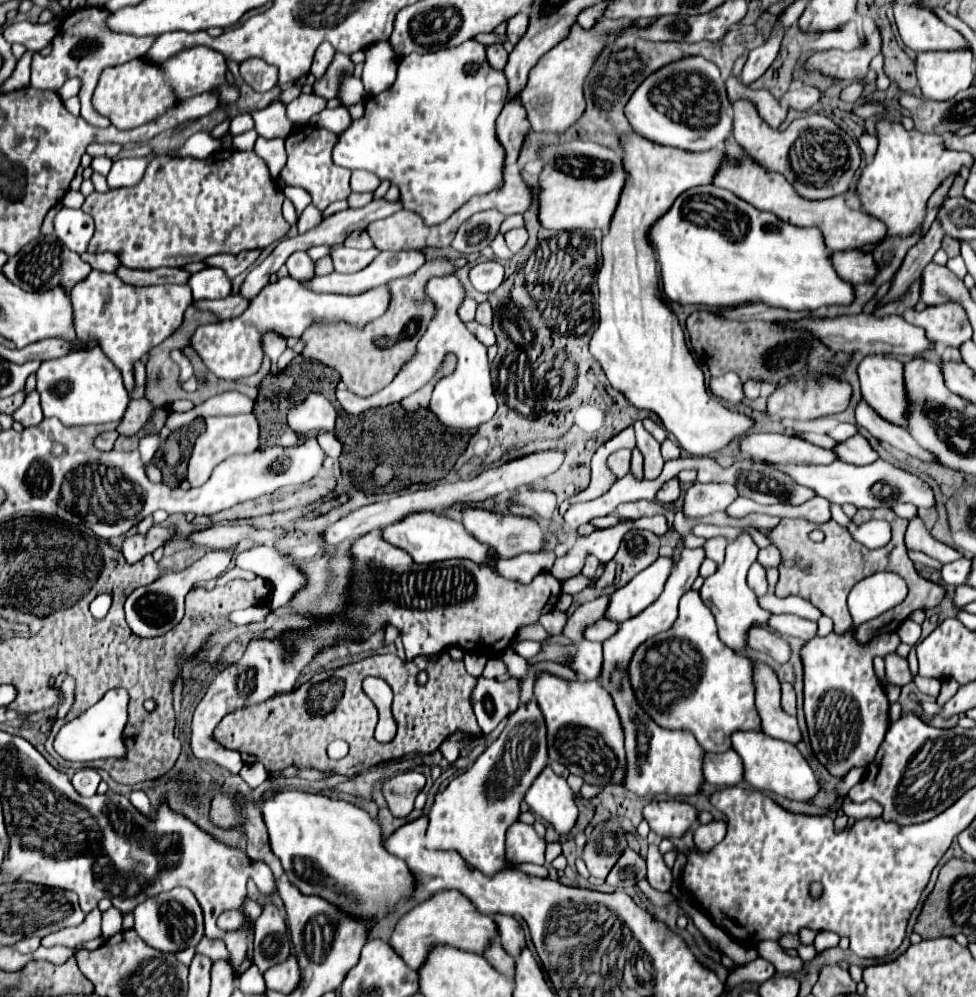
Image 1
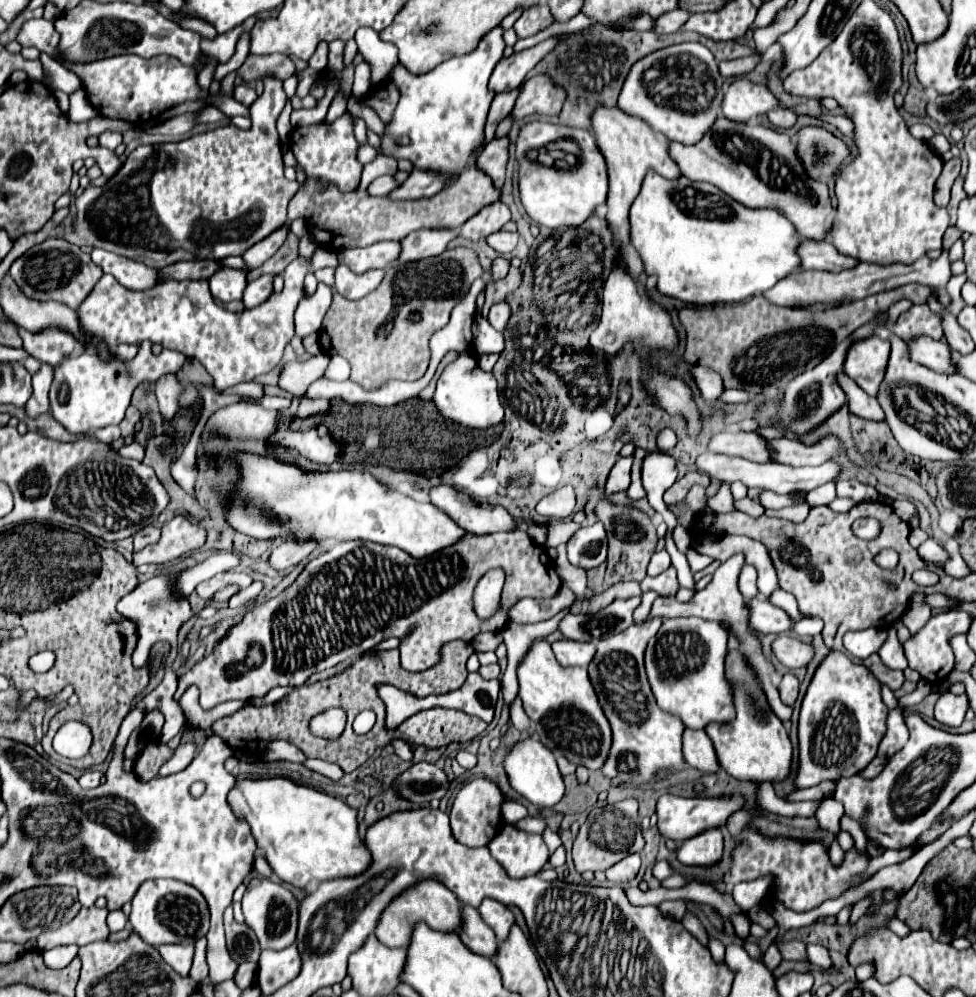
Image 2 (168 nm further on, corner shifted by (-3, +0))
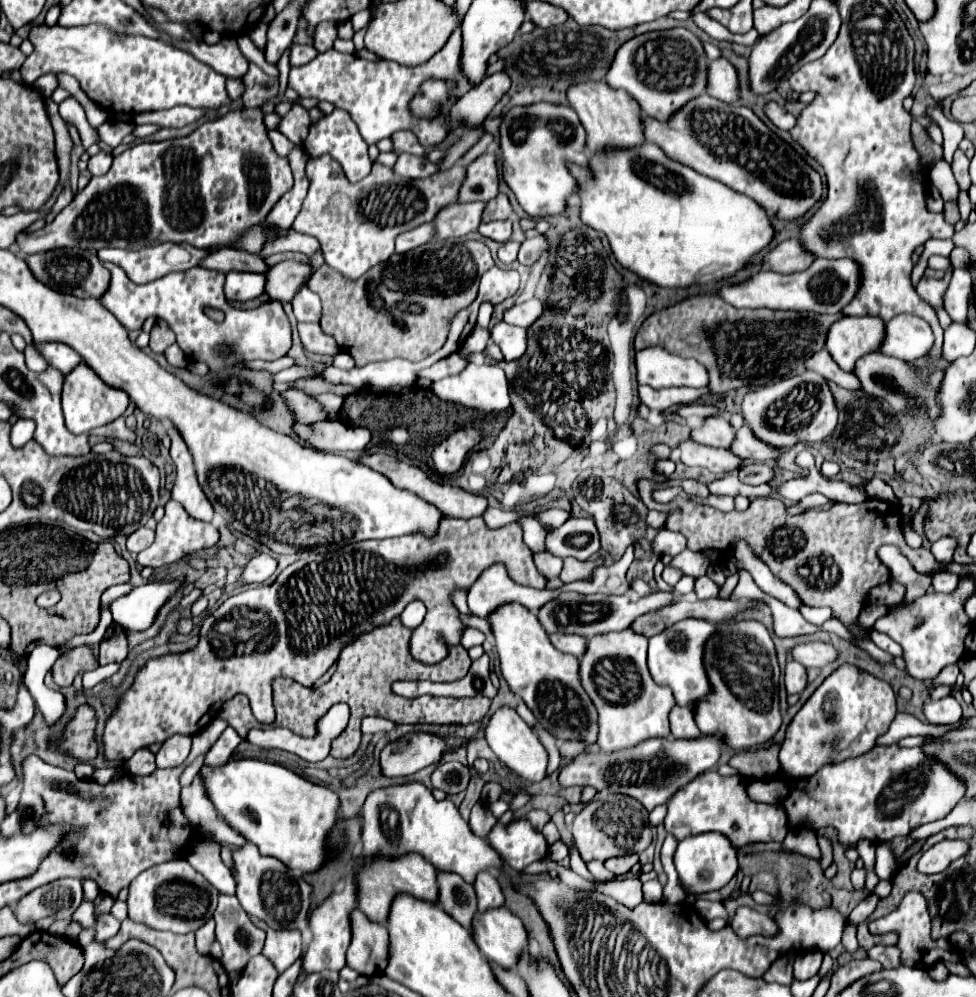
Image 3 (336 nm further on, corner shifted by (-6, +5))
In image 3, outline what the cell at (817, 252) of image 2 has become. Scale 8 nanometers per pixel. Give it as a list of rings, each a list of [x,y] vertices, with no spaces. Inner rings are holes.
[[[790,238],[770,248],[764,254],[764,262],[768,262],[768,266],[776,272],[790,274],[810,268],[816,262],[816,256],[804,248],[800,238]]]

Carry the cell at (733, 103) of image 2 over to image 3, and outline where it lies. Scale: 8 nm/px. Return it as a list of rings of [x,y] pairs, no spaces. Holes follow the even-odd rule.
[[[726,58],[710,62],[708,94],[726,104],[740,104],[740,78]]]

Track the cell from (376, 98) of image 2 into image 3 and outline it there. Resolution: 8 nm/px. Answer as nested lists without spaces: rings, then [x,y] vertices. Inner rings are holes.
[[[460,30],[450,36],[448,44],[436,56],[432,56],[432,60],[414,68],[388,60],[374,64],[354,54],[340,54],[336,50],[328,50],[324,54],[318,54],[304,66],[290,68],[288,86],[294,88],[302,98],[328,100],[334,102],[338,108],[348,110],[368,144],[374,144],[380,138],[390,138],[398,130],[412,130],[418,136],[420,144],[424,148],[430,148],[446,138],[444,120],[416,120],[408,112],[408,102],[426,78],[454,78],[458,80],[458,88],[470,86],[460,76]]]

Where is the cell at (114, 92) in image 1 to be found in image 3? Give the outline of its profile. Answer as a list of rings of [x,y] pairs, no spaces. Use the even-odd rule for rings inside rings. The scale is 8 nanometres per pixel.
[[[38,24],[38,26],[32,26],[28,40],[34,44],[34,52],[26,58],[26,62],[20,68],[24,82],[34,84],[42,74],[48,74],[48,72],[72,74],[80,82],[88,98],[110,114],[124,112],[124,114],[134,116],[140,112],[164,110],[164,108],[174,108],[180,104],[218,110],[232,102],[226,92],[226,76],[214,72],[210,66],[202,64],[192,54],[176,50],[168,44],[162,44],[160,40],[148,40],[142,36],[116,36],[116,32],[108,32],[108,28],[104,28],[102,24],[76,26],[76,28],[62,28],[58,24],[56,26]]]

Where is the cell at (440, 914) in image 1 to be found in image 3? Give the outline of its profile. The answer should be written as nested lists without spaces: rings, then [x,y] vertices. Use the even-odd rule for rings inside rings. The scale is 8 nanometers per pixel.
[[[420,854],[402,856],[396,860],[374,860],[372,864],[366,864],[358,876],[360,880],[360,904],[358,908],[374,922],[388,924],[392,902],[398,894],[410,894],[418,900],[426,902],[438,902],[438,880],[436,880],[436,868],[424,860]]]

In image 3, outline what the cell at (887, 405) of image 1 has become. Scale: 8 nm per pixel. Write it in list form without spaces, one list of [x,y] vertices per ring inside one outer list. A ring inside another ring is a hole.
[[[846,316],[844,320],[832,324],[826,350],[844,372],[852,374],[860,358],[872,352],[880,352],[886,338],[884,334],[886,328],[880,318]]]

